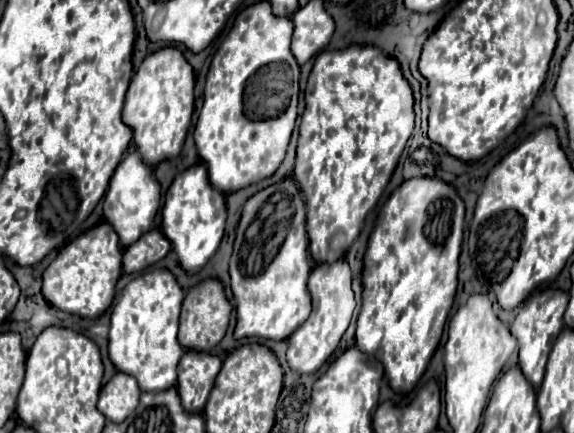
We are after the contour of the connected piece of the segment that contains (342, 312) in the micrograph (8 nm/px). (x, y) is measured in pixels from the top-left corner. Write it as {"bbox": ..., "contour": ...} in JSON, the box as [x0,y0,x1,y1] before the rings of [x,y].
{"bbox":[287,260,355,374],"contour":[[[337,260],[331,264],[317,264],[309,274],[309,292],[313,298],[311,316],[289,336],[287,362],[291,370],[299,374],[311,374],[319,370],[327,358],[339,346],[343,332],[351,322],[351,314],[355,310],[353,290],[351,290],[351,268],[347,260]]]}

